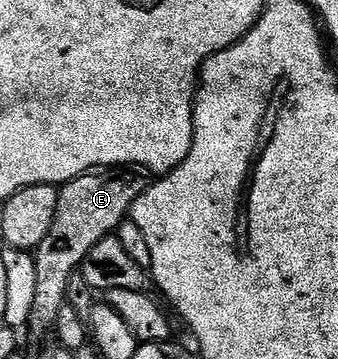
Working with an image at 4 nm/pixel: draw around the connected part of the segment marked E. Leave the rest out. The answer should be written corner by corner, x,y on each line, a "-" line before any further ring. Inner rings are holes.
103,169
98,173
80,175
79,178
59,187
57,217
53,217
53,226
49,228
45,241
41,241
41,245
33,252
37,265
37,293
33,296
33,313
29,313
27,322
29,331
35,335
48,336
54,332
57,313
61,313
61,309
67,306
69,281
80,270
86,254
103,238
114,236
118,232
119,227
130,216
133,201
137,201
137,197
141,197
141,193
145,193
145,189
150,187
152,182
152,176
142,169

